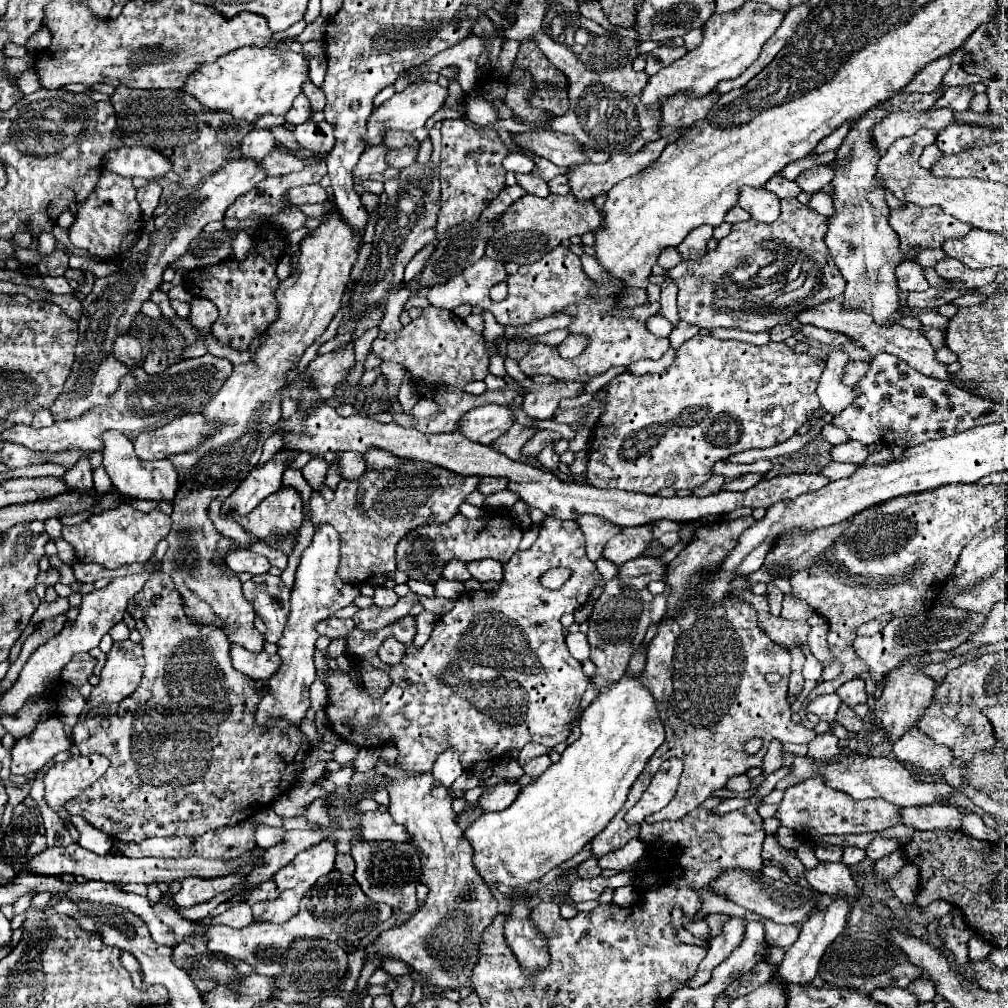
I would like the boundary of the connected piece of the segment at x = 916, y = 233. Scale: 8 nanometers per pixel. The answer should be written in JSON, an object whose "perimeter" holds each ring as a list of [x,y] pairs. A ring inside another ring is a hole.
{"perimeter":[[[907,204],[903,210],[891,212],[891,228],[899,234],[901,252],[905,260],[913,260],[917,248],[941,248],[947,238],[961,238],[971,226],[943,214],[937,206],[919,208]],[[907,248],[915,248],[907,252]]]}

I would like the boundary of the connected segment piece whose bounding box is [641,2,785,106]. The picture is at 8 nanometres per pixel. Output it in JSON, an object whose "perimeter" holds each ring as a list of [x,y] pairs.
{"perimeter":[[[747,2],[737,10],[711,16],[705,24],[705,38],[701,46],[689,50],[683,58],[651,76],[641,90],[641,102],[645,106],[653,106],[679,92],[687,92],[689,98],[701,98],[709,94],[721,80],[741,76],[755,62],[755,58],[759,58],[759,50],[775,34],[783,18],[785,16],[779,10],[773,10],[761,2]]]}

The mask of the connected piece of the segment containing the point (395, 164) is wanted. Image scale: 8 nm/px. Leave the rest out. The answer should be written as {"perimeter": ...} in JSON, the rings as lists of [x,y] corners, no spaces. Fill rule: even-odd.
{"perimeter":[[[405,146],[403,150],[389,150],[387,156],[385,156],[385,160],[387,160],[387,164],[389,164],[391,168],[401,170],[401,168],[413,164],[415,156],[417,156],[417,150],[409,150],[409,148]]]}

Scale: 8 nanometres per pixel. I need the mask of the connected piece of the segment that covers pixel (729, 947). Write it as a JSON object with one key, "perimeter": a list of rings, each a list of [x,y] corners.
{"perimeter":[[[729,918],[729,922],[725,922],[723,926],[723,934],[715,940],[711,940],[711,948],[707,952],[707,956],[703,958],[703,962],[699,964],[695,976],[691,976],[687,980],[687,988],[699,988],[703,984],[709,982],[711,978],[711,970],[721,964],[743,940],[743,934],[745,934],[745,926],[747,926],[747,920],[741,920],[741,918]]]}

